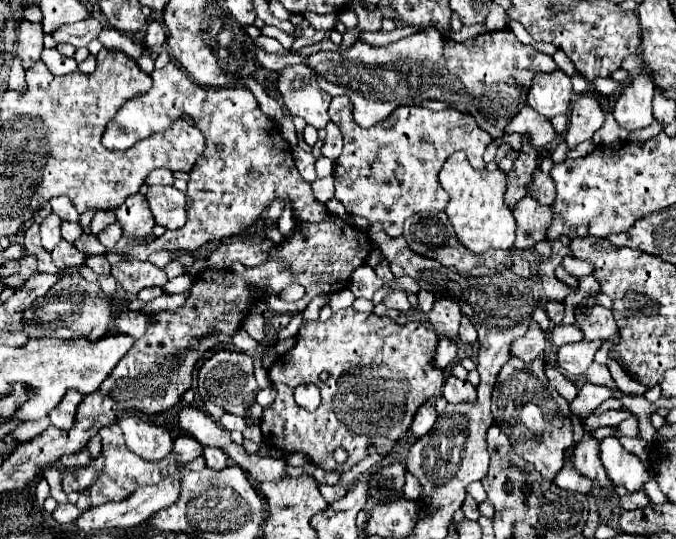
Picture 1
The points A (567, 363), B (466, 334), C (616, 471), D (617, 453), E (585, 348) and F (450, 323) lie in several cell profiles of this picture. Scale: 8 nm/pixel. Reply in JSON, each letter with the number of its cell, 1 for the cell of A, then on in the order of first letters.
{"A":1,"B":2,"C":3,"D":3,"E":1,"F":4}

